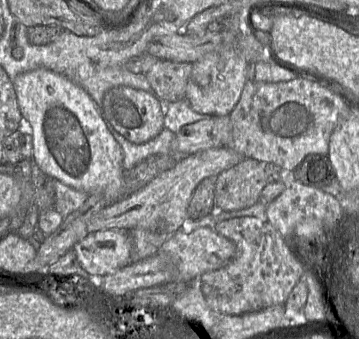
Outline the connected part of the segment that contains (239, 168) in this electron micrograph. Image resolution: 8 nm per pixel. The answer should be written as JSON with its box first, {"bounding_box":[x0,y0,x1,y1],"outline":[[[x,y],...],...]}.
{"bounding_box":[214,158,267,211],"outline":[[[244,158],[214,178],[215,206],[223,211],[248,208],[261,199],[267,184],[265,162]]]}

